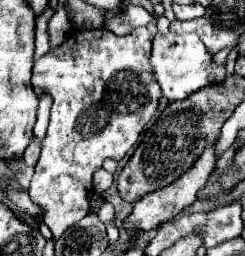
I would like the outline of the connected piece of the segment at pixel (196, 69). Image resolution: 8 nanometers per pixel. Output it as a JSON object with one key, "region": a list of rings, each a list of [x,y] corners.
{"region":[[[156,32],[154,38],[154,48],[152,48],[152,68],[156,74],[156,80],[162,88],[162,96],[166,96],[170,102],[172,100],[184,100],[190,94],[212,86],[212,84],[222,84],[226,78],[226,66],[216,64],[214,56],[206,50],[206,46],[200,42],[196,34],[160,34]]]}

